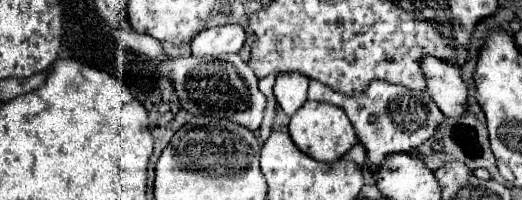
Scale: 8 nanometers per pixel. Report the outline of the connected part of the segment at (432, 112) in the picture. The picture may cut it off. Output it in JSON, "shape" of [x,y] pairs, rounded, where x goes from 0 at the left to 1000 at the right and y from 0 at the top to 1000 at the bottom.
{"shape":[[[732,400],[713,410],[701,460],[693,460],[690,480],[678,480],[678,490],[648,470],[613,410],[594,410],[590,500],[632,510],[640,530],[651,530],[667,570],[670,610],[678,620],[686,700],[697,720],[705,800],[716,830],[732,820],[743,770],[785,760],[785,750],[801,740],[805,720],[812,720],[824,680],[831,680],[839,620],[851,590],[851,570],[839,550],[839,530],[828,520],[828,490],[820,480],[820,460],[812,460],[812,450],[793,460],[774,430],[759,430],[759,420],[732,410]]]}

